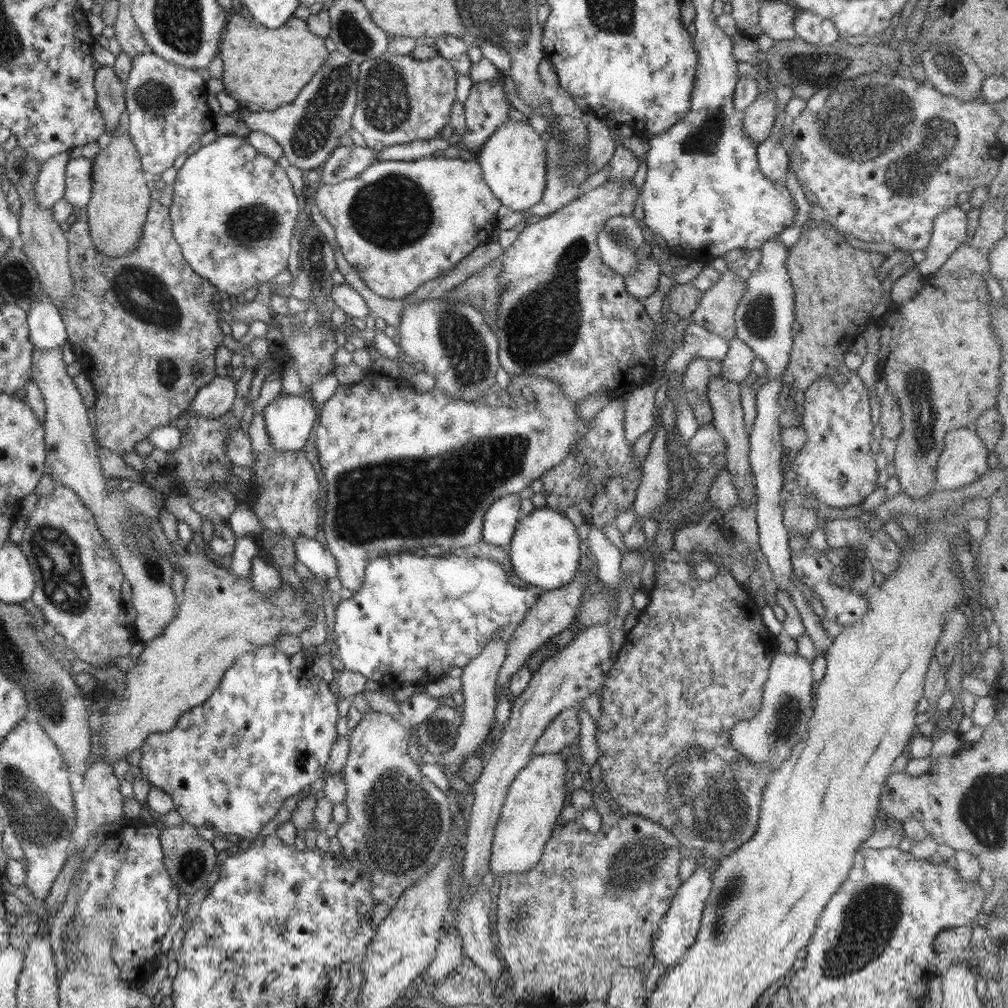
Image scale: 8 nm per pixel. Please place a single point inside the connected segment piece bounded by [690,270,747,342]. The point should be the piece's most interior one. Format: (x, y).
(716, 311)

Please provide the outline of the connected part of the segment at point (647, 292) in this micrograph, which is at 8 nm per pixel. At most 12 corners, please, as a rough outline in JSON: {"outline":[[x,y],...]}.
{"outline":[[653,255],[625,278],[630,296],[644,301],[657,290],[660,267]]}

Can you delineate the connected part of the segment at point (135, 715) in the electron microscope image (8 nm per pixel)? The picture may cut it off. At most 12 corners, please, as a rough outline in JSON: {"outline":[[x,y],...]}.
{"outline":[[159,521],[186,578],[122,697],[88,701],[91,765],[202,704],[247,652],[309,629],[314,595],[257,593]]}

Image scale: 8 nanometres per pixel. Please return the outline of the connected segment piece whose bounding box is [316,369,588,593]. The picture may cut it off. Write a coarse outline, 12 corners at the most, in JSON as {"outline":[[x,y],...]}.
{"outline":[[367,370],[318,406],[333,572],[483,540],[588,426]]}

